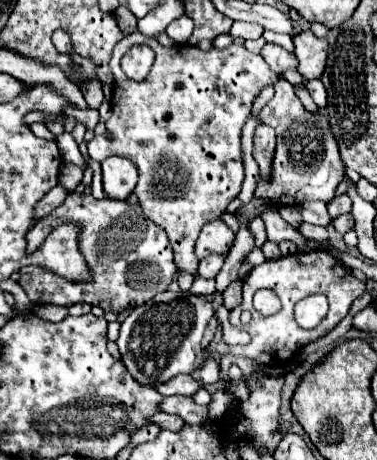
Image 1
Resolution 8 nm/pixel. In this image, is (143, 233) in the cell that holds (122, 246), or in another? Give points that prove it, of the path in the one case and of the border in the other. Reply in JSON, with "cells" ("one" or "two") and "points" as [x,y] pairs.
{"cells":"one","points":[[130,234]]}

